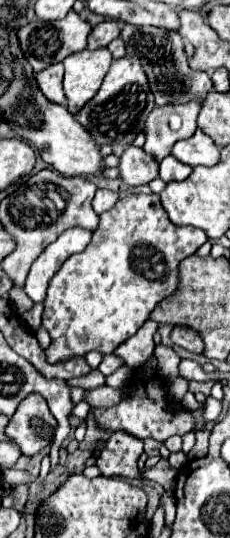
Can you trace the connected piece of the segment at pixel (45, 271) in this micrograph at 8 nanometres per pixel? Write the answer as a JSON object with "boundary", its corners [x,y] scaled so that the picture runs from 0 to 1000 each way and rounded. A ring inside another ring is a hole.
{"boundary":[[[313,422],[278,429],[235,452],[217,452],[148,485],[113,515],[113,530],[104,530],[113,548],[157,563],[191,559],[209,526],[235,515],[235,507],[313,470],[348,470],[357,463],[374,463],[374,455],[391,452],[391,441],[400,441],[400,429],[357,422]]]}

